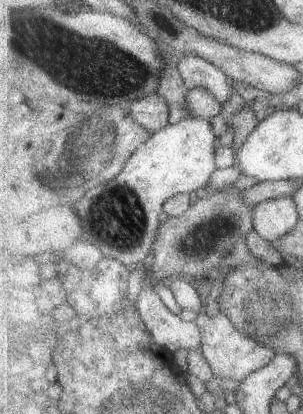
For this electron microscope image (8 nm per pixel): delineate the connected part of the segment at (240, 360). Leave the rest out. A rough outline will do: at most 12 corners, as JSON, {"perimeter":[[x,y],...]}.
{"perimeter":[[228,315],[196,320],[220,379],[242,383],[270,365],[274,348],[238,331]]}

